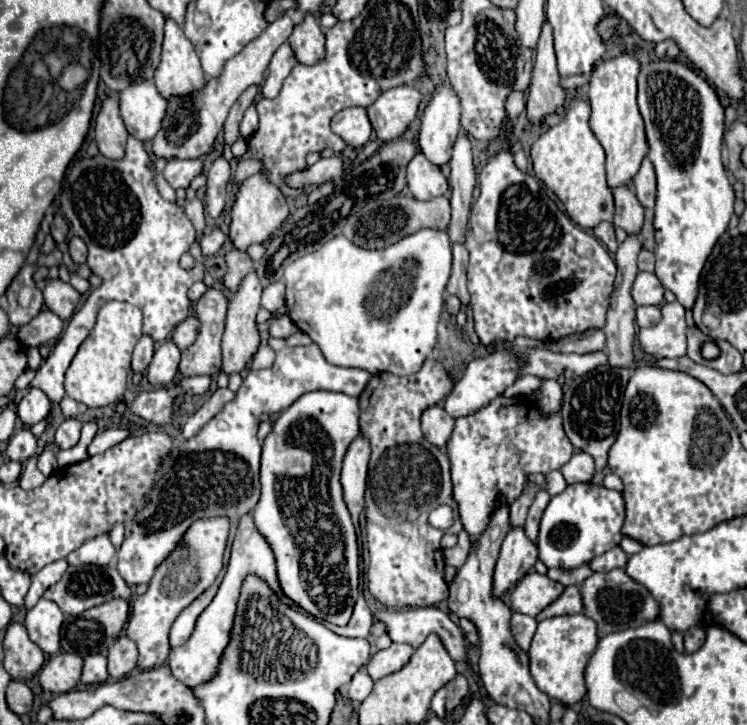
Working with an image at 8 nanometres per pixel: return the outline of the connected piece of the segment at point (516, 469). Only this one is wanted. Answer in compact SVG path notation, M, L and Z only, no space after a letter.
M502 394L480 412L468 416L466 422L456 422L446 452L460 520L470 542L476 542L488 528L494 508L498 508L498 504L510 506L522 496L530 482L528 474L560 470L572 458L574 446L564 434L560 414L544 414L538 404L526 396Z

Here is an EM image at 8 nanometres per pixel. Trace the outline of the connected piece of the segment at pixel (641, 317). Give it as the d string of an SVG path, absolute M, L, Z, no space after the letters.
M638 306L636 308L636 322L640 328L648 328L654 326L662 320L662 312L660 306Z

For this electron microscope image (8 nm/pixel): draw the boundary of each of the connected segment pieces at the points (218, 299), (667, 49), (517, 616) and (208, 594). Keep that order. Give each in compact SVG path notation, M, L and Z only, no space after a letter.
M208 288L204 296L196 302L196 314L200 320L200 332L196 342L182 352L180 374L216 374L222 368L222 332L228 312L228 298L218 288Z
M662 40L662 42L656 44L656 54L660 58L678 58L680 48L678 48L678 44L674 40Z
M512 612L512 618L510 618L510 632L514 636L514 644L520 648L520 650L528 650L530 646L530 640L536 632L536 626L538 622L532 618L532 616L526 616L526 614L520 614L520 612Z
M222 568L220 578L218 578L208 590L204 590L190 606L186 606L186 608L180 612L180 616L174 620L172 630L170 630L170 646L182 646L182 644L192 636L192 632L194 632L194 628L196 628L198 616L206 610L206 606L212 602L212 598L214 598L216 592L218 592L218 586L220 586L220 582L222 582L224 570L226 570L226 568Z

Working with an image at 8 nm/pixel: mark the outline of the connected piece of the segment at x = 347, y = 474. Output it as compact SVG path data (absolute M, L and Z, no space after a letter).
M358 436L354 444L350 444L344 466L342 466L342 488L344 500L352 514L352 521L356 527L358 543L361 549L362 541L359 529L360 512L364 510L364 492L366 492L366 476L368 476L368 460L370 460L370 446L364 436Z

